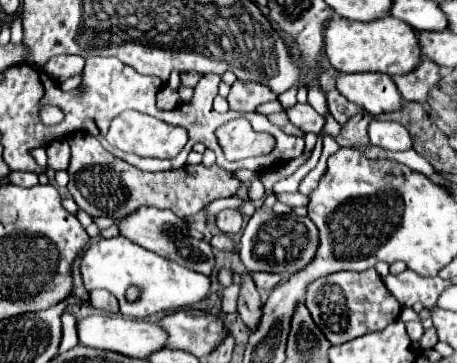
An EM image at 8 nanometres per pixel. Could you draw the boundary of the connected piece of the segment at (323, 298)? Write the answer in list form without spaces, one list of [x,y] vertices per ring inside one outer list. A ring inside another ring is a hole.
[[[367,269],[363,273],[337,271],[333,275],[325,275],[325,279],[315,279],[307,291],[307,309],[329,343],[341,345],[355,337],[385,329],[399,317],[401,305],[387,291],[377,271]]]

